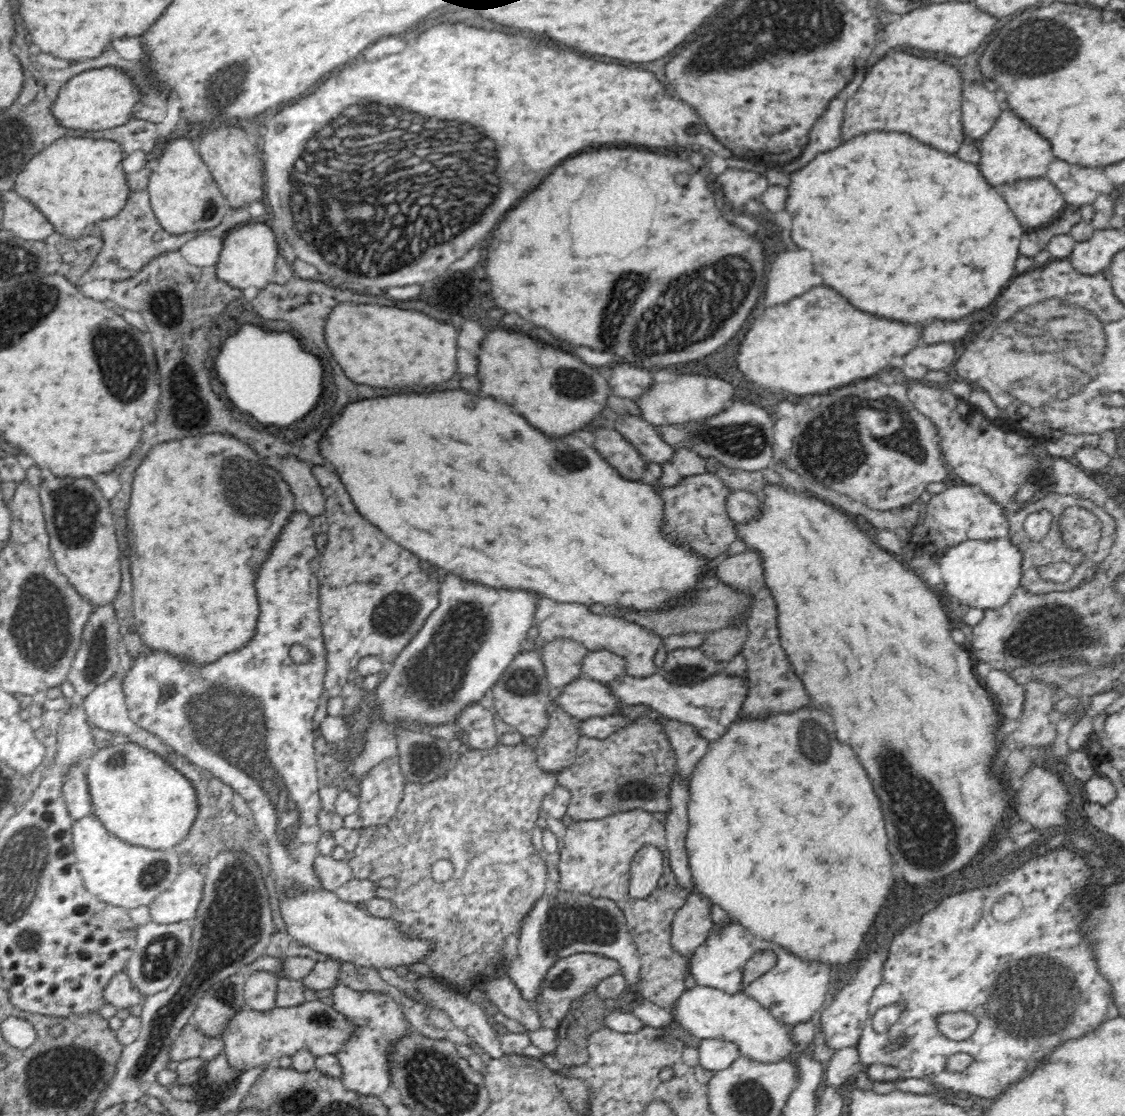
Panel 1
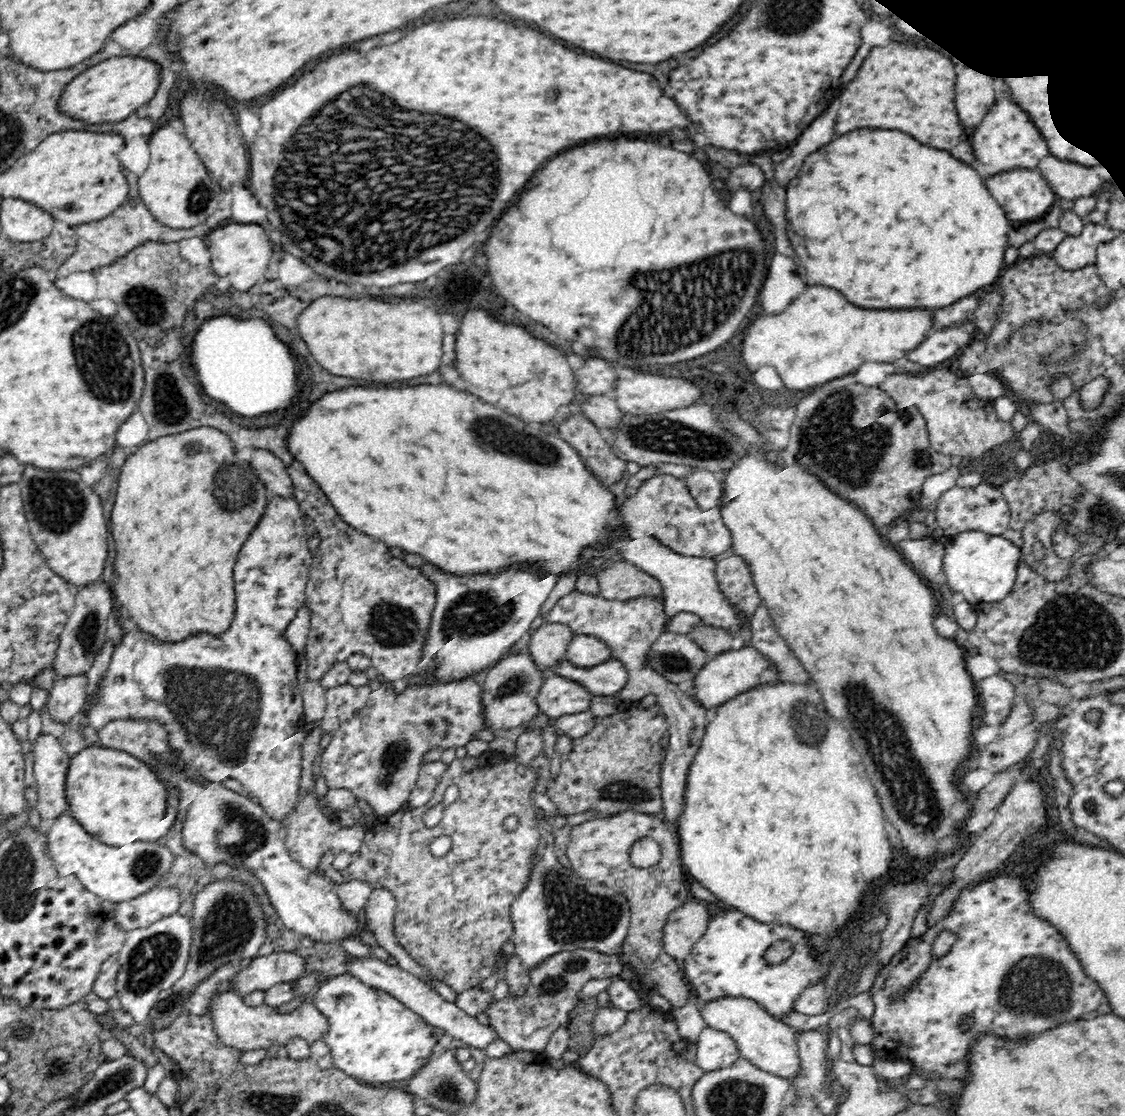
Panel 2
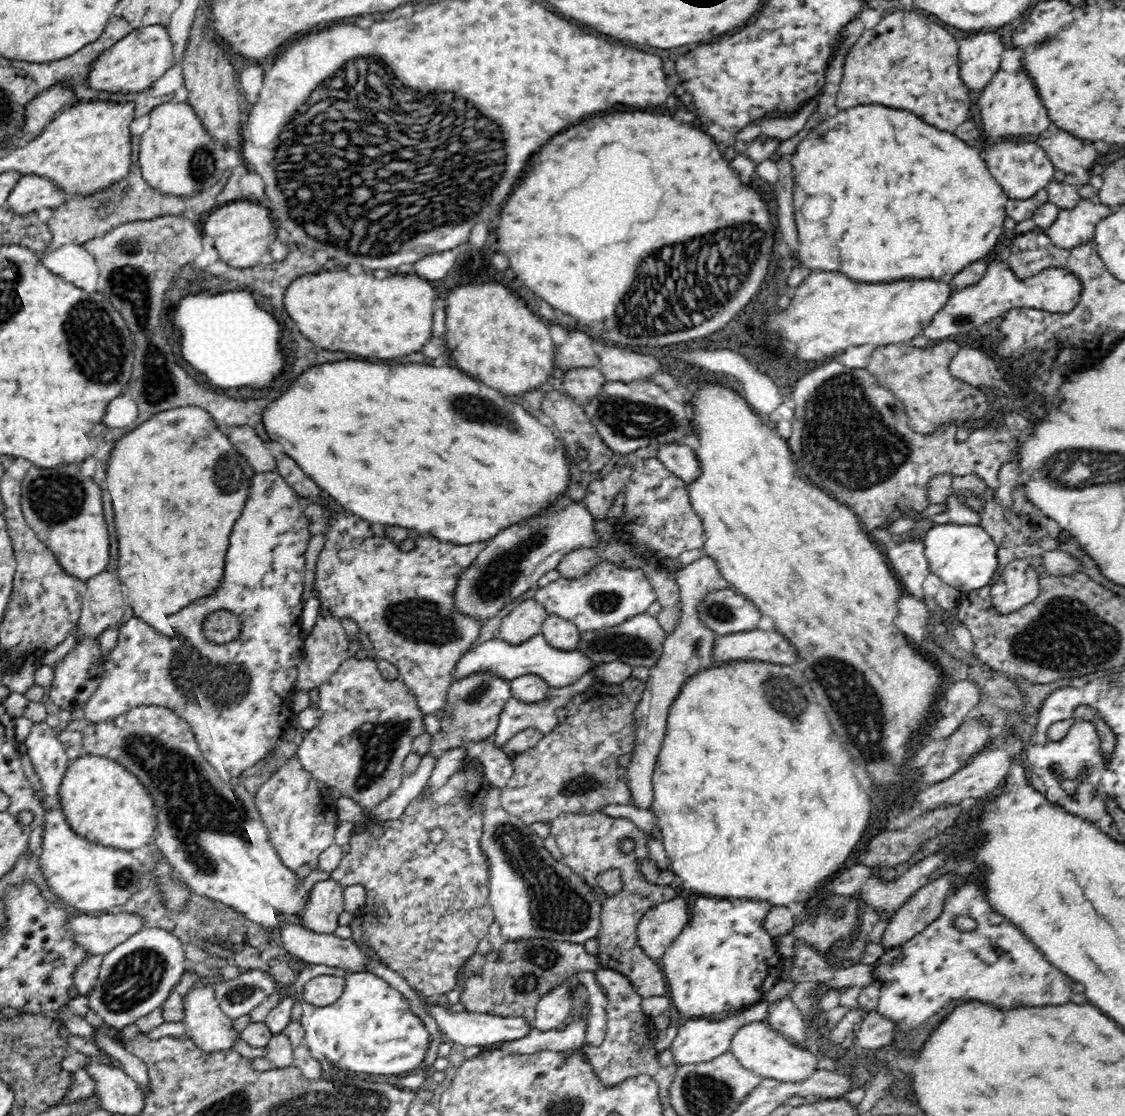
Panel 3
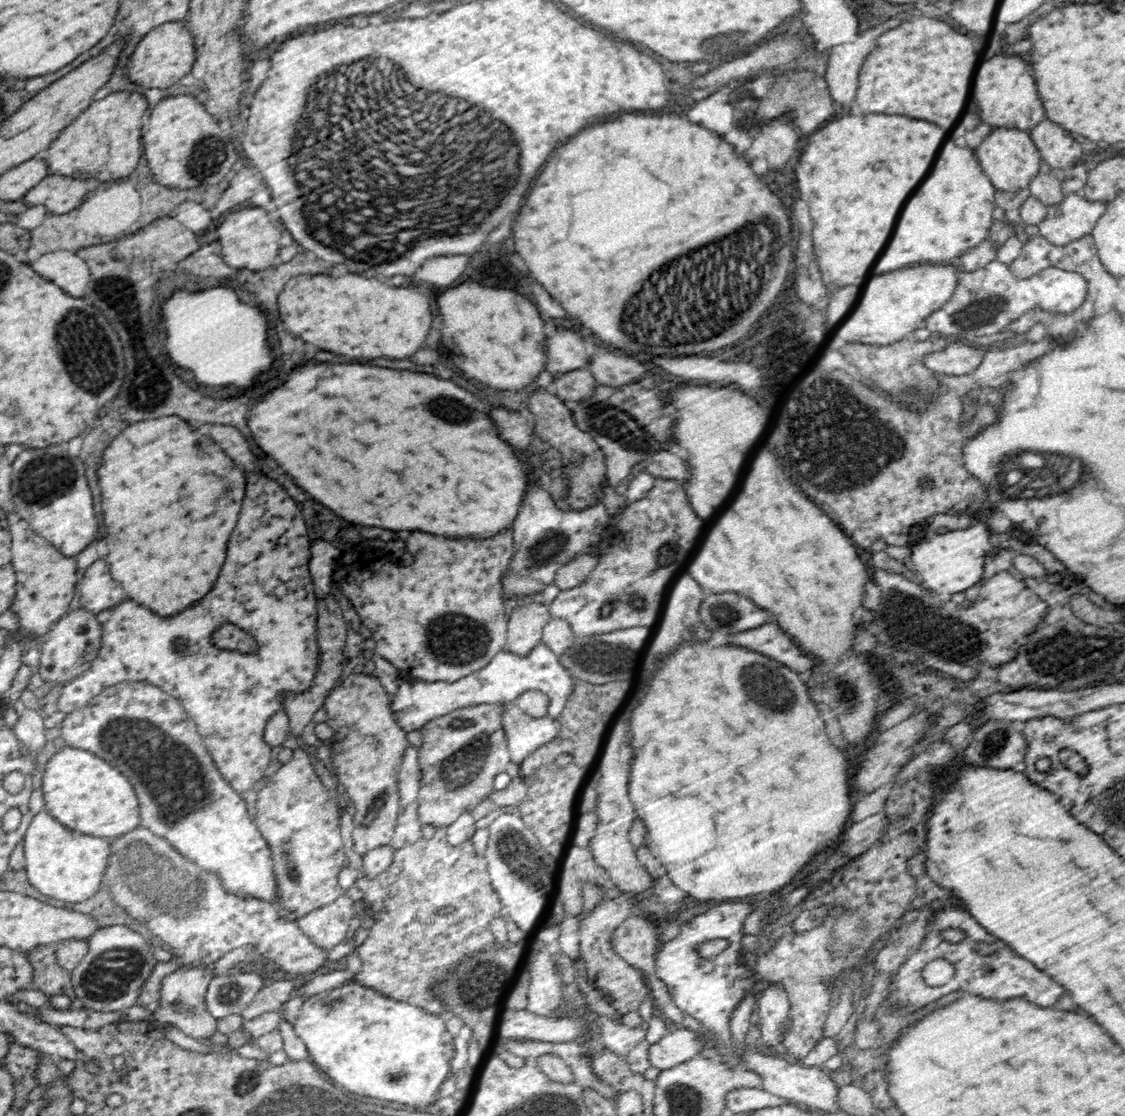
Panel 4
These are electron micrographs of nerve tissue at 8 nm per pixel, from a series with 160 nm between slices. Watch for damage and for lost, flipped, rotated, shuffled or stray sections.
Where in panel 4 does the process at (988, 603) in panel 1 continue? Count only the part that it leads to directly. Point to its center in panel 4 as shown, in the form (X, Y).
(952, 562)

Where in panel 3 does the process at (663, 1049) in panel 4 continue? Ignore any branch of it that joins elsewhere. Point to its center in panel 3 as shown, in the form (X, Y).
(699, 1042)

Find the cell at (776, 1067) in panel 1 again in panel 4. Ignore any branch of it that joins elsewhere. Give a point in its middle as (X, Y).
(689, 1099)

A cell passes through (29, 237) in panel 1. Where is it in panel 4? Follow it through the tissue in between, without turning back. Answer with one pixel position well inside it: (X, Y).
(62, 194)

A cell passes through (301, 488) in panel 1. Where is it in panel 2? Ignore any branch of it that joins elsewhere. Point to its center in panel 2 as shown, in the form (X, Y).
(270, 470)

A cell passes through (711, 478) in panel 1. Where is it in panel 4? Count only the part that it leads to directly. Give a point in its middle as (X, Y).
(657, 546)

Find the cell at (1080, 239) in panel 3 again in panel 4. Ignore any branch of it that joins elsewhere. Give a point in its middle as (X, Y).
(1075, 216)

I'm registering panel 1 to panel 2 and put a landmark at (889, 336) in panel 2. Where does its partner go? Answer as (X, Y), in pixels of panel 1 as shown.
(896, 332)

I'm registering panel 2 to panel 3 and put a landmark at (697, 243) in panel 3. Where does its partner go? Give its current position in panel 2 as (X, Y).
(694, 257)

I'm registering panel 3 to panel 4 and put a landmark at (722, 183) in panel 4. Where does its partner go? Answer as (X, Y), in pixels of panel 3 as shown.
(710, 169)

